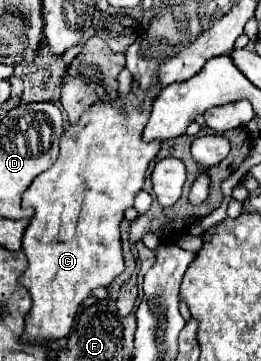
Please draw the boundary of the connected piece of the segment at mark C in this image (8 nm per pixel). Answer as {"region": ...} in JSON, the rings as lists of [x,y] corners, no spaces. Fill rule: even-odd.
{"region":[[[132,82],[128,94],[118,94],[112,102],[94,102],[94,106],[62,134],[58,160],[46,172],[34,178],[30,188],[24,192],[24,206],[32,206],[36,210],[22,240],[22,250],[28,256],[28,268],[20,276],[20,282],[30,290],[34,300],[26,318],[26,332],[22,336],[24,342],[46,344],[66,338],[72,332],[76,316],[82,312],[82,300],[88,298],[92,290],[106,288],[124,270],[120,222],[124,218],[124,210],[134,204],[136,192],[142,190],[146,176],[144,172],[156,158],[162,144],[142,142],[142,130],[158,94],[158,86],[144,92],[138,88],[138,82]]]}

